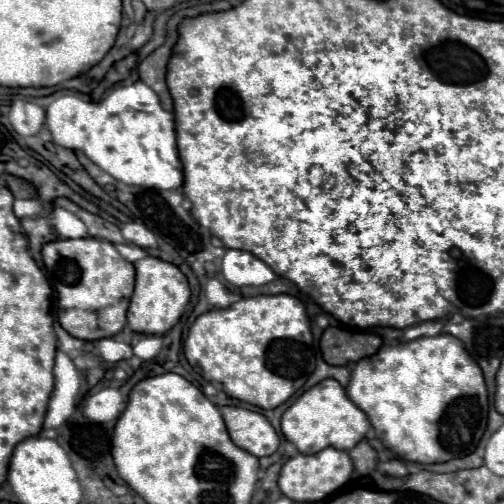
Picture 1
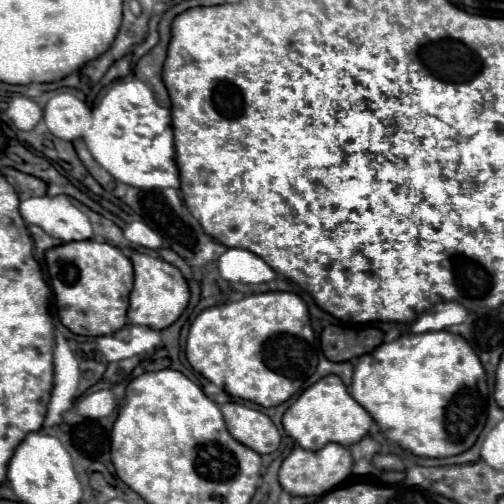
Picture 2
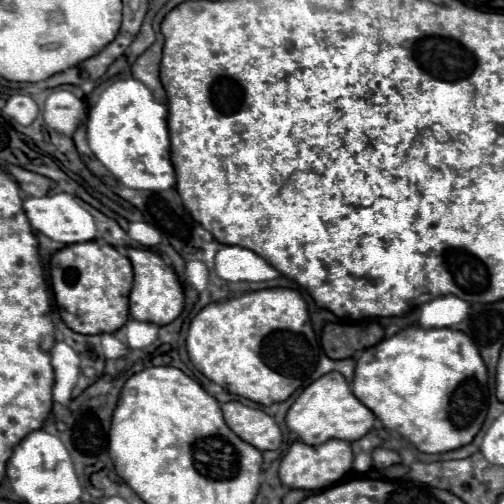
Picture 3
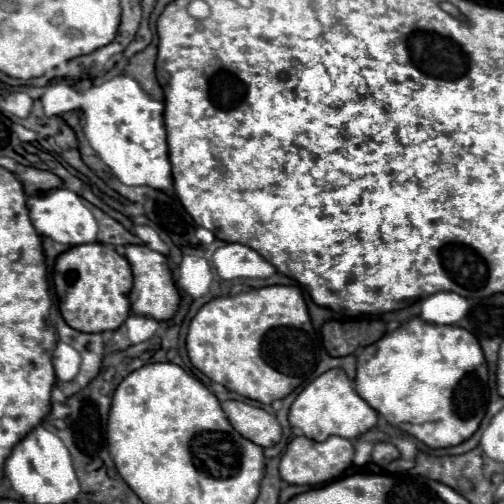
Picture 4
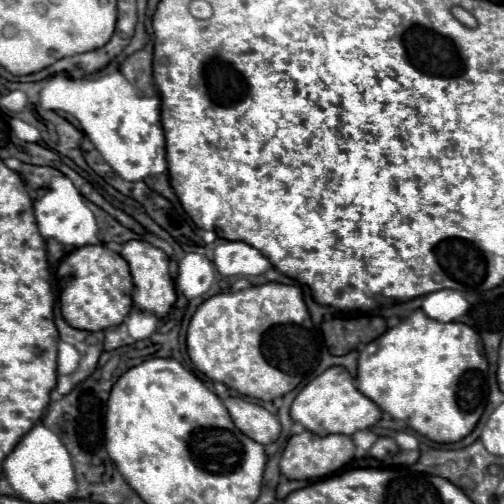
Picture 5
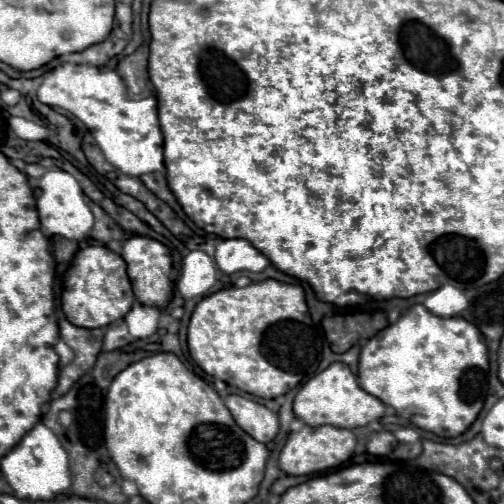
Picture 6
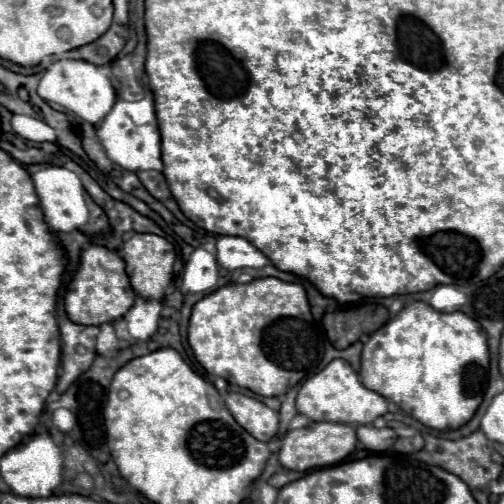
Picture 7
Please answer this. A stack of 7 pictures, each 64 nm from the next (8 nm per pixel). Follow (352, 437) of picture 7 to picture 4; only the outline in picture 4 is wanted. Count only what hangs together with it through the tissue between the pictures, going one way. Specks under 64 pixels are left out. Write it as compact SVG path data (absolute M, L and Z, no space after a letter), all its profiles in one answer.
M296 436L282 460L280 460L280 476L288 482L288 484L308 484L308 486L320 486L326 484L334 478L338 478L346 468L352 466L352 458L354 458L354 446L350 440L340 438L340 436L330 436L324 442L314 442L308 440L306 436Z

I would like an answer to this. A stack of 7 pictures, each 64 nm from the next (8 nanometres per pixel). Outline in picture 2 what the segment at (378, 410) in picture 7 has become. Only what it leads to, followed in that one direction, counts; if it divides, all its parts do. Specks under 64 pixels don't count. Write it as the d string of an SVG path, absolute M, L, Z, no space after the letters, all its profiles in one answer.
M324 376L310 388L306 388L296 402L286 410L282 418L284 430L306 450L316 450L322 448L328 442L338 442L344 446L352 446L358 440L362 440L370 426L374 424L372 416L348 394L344 382L336 376Z

